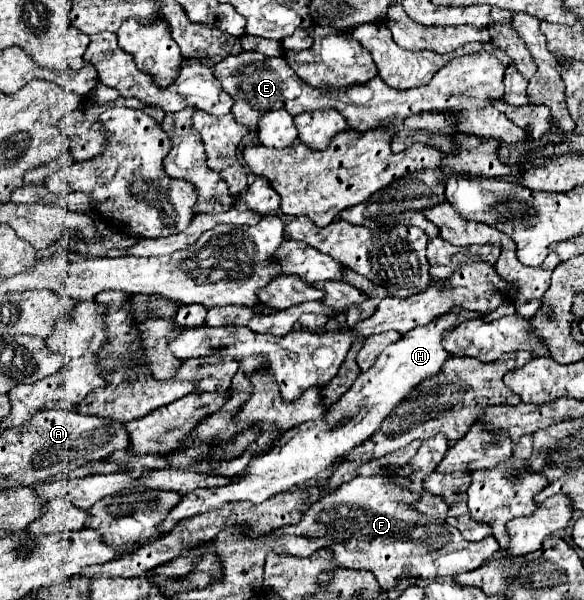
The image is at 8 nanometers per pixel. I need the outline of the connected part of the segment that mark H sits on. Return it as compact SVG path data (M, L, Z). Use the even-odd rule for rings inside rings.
M447 313L425 327L413 329L411 333L403 335L395 345L383 349L375 367L361 373L351 385L351 389L325 413L323 419L307 421L303 425L297 425L295 429L285 431L285 435L275 441L269 453L249 461L249 465L239 473L239 479L231 481L229 485L215 489L195 489L183 495L181 501L169 511L165 521L159 523L159 533L167 535L179 521L195 517L203 511L219 509L233 501L251 501L259 505L277 493L287 493L289 489L303 485L303 481L331 467L343 453L351 451L367 437L371 437L381 427L383 419L389 417L389 413L415 385L439 373L441 365L449 357L447 351L441 347L441 341L445 333L455 327L455 319L455 313Z

